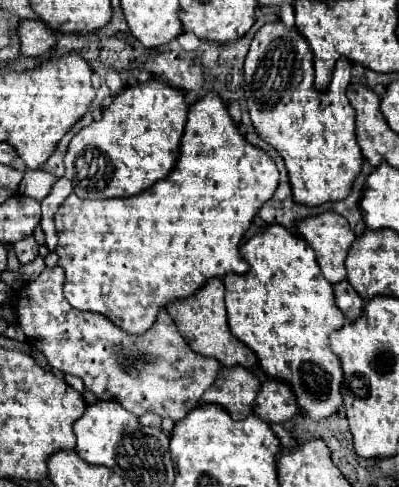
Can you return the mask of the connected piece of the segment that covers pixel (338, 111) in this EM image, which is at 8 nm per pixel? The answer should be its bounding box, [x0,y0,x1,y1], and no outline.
[243,20,363,206]

